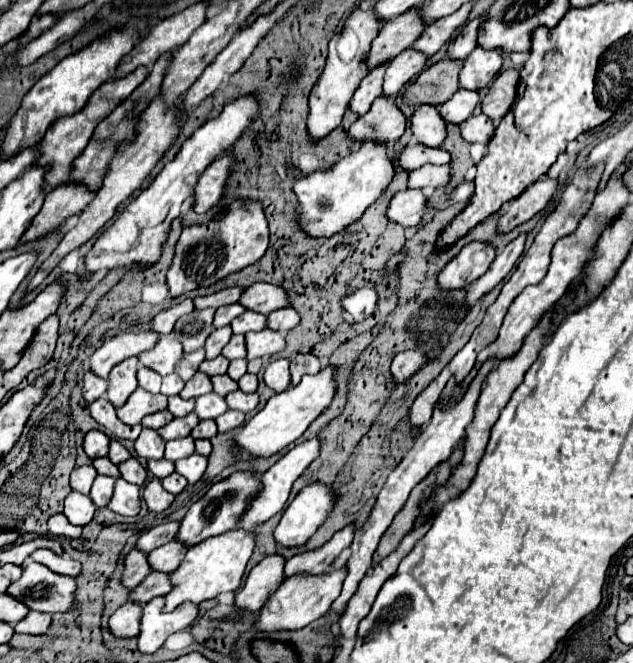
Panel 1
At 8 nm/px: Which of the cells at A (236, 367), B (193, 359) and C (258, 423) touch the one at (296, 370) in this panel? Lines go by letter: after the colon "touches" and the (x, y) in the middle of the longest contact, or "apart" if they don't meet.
A: apart
B: apart
C: touches (304, 375)

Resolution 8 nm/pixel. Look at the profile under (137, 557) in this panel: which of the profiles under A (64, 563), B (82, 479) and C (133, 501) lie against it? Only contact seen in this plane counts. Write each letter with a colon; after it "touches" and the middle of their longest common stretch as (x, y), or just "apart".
A: apart
B: apart
C: apart

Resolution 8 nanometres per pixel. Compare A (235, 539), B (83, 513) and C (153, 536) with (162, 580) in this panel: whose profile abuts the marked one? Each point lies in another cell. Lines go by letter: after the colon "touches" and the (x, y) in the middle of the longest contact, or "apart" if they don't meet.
A: touches (172, 584)
B: apart
C: apart

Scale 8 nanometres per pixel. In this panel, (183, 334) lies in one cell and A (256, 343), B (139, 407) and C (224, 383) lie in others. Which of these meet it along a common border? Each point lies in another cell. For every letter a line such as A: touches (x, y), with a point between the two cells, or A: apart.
A: apart
B: apart
C: apart

